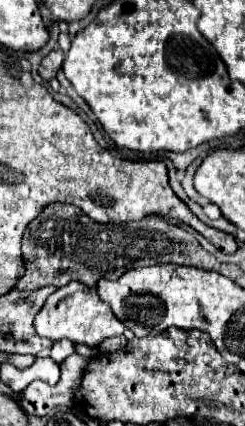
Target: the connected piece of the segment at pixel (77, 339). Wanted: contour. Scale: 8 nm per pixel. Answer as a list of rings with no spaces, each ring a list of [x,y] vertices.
[[[68,283],[60,289],[56,289],[44,303],[42,311],[36,315],[36,331],[42,337],[48,337],[52,341],[70,339],[74,343],[86,343],[88,347],[98,347],[104,339],[116,337],[124,333],[124,325],[118,321],[118,317],[112,313],[110,305],[104,303],[94,287],[86,287],[82,283]]]

